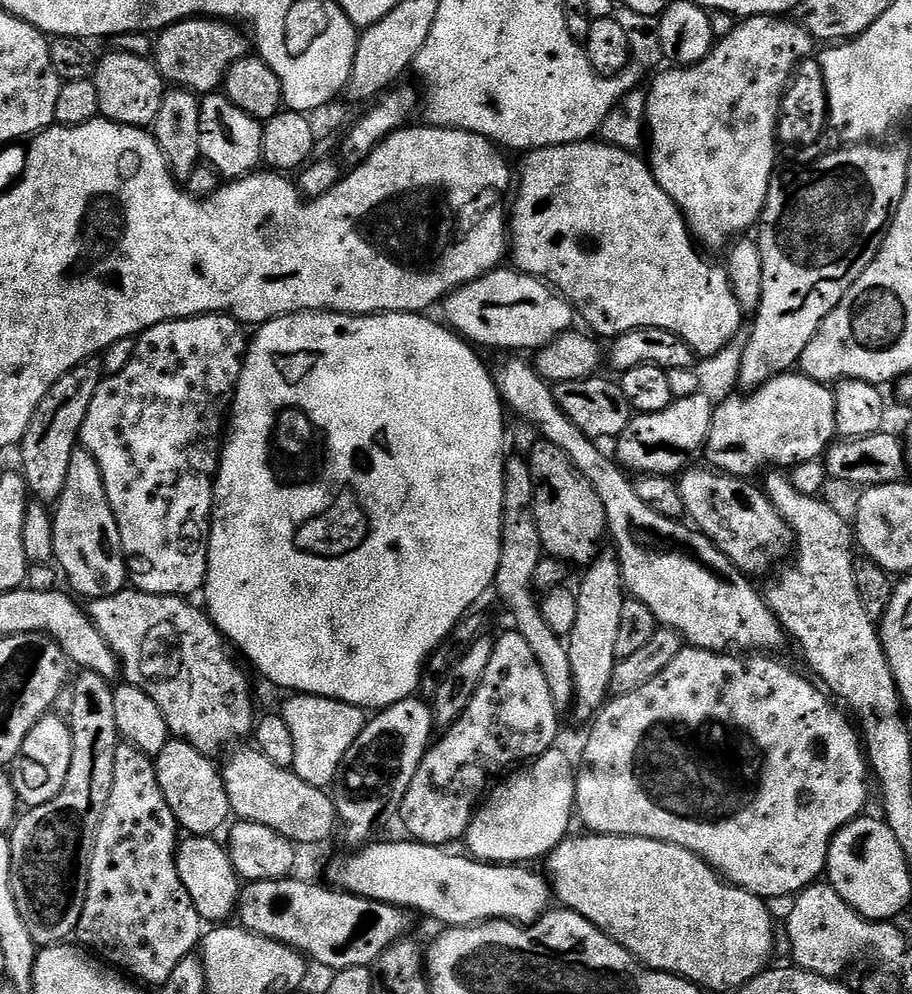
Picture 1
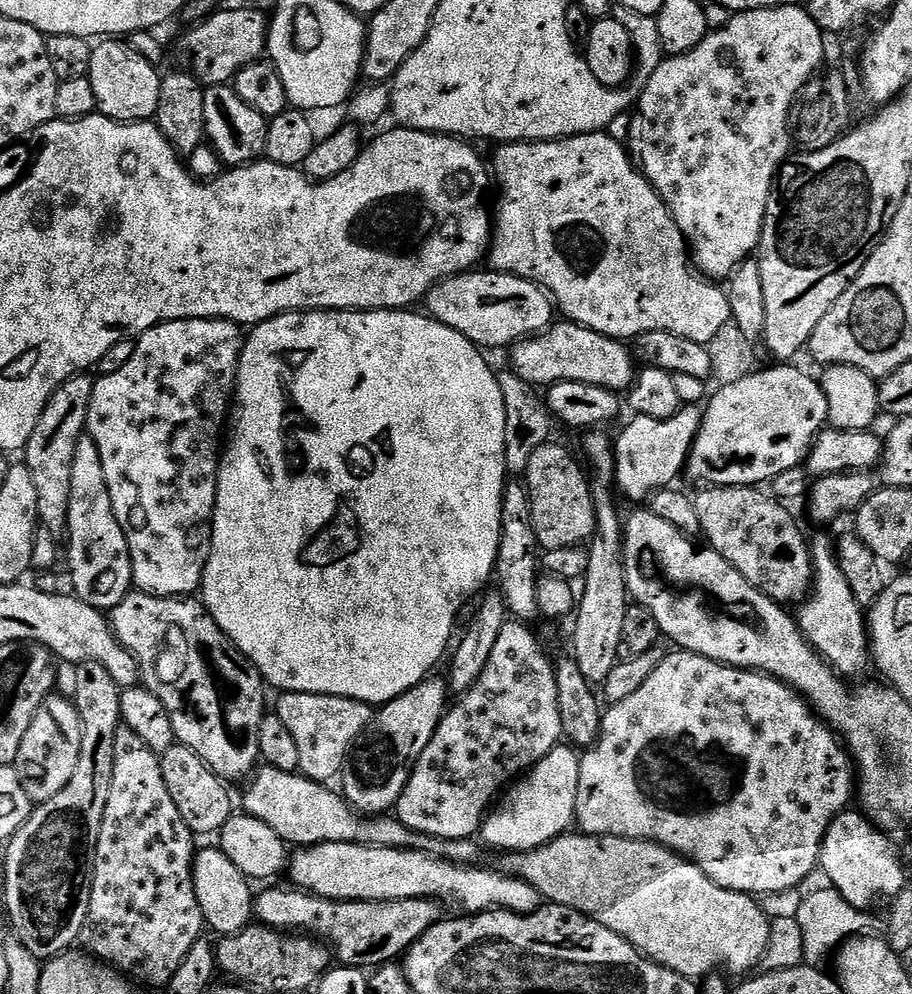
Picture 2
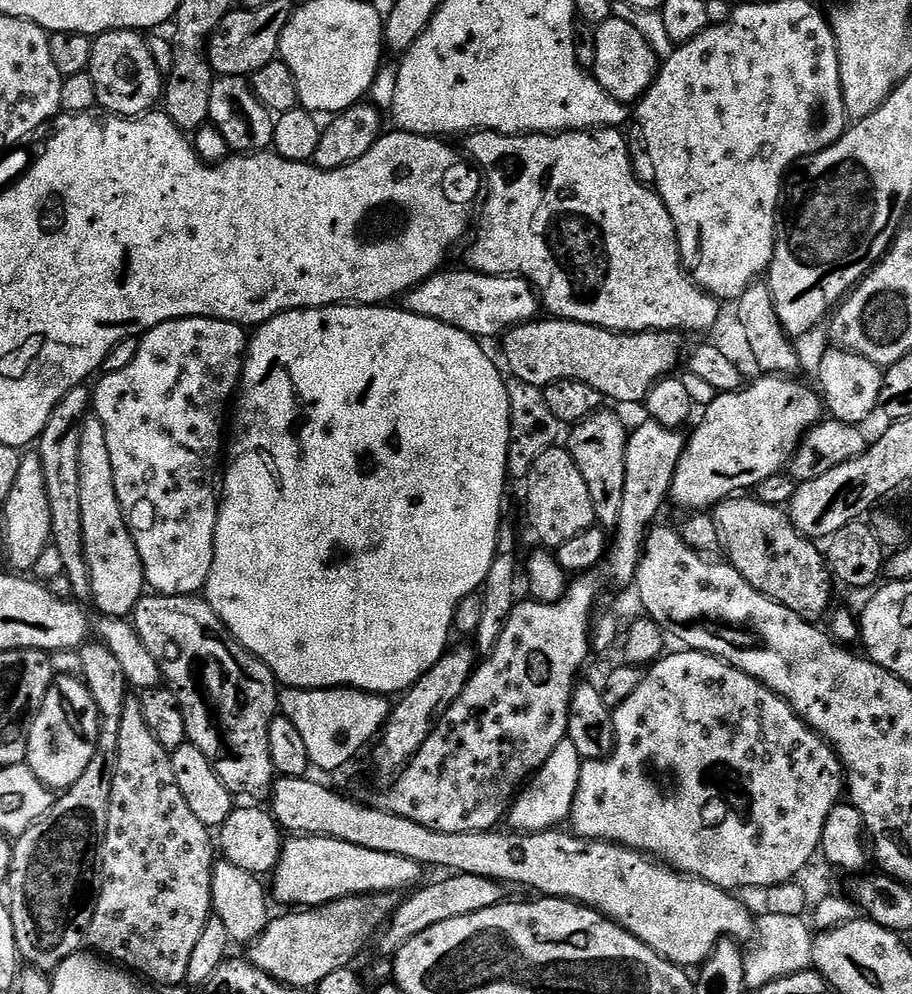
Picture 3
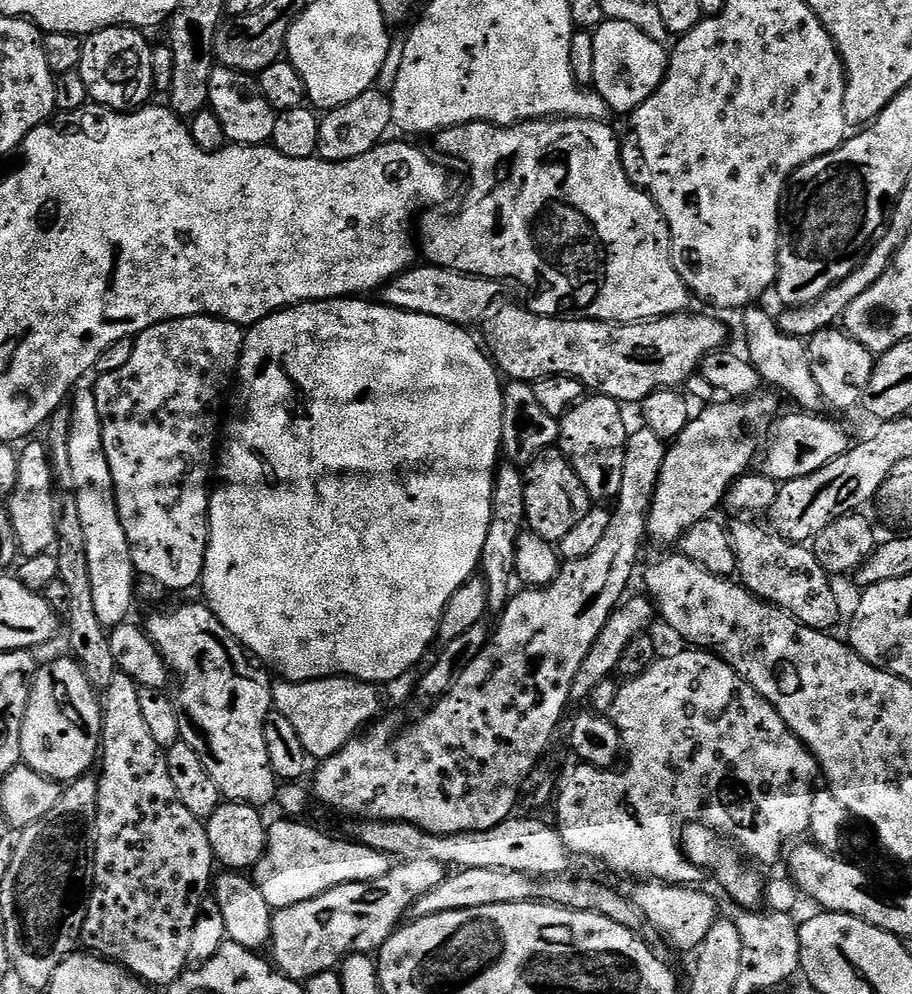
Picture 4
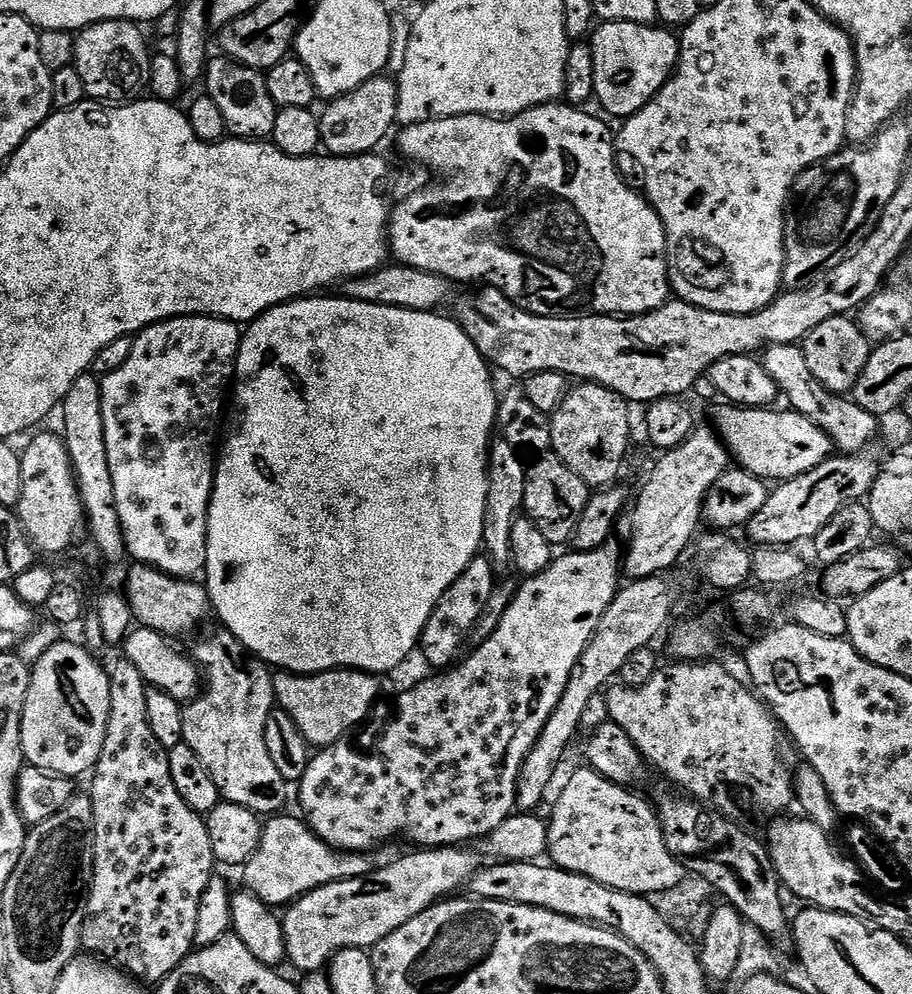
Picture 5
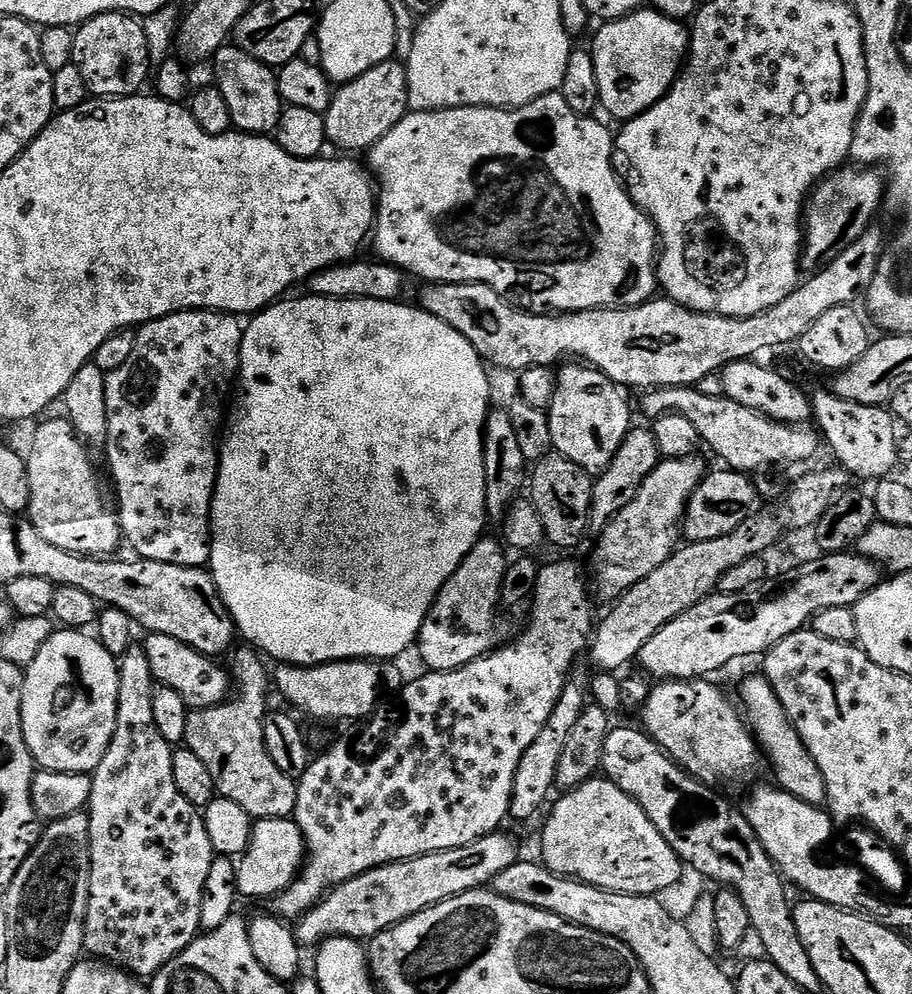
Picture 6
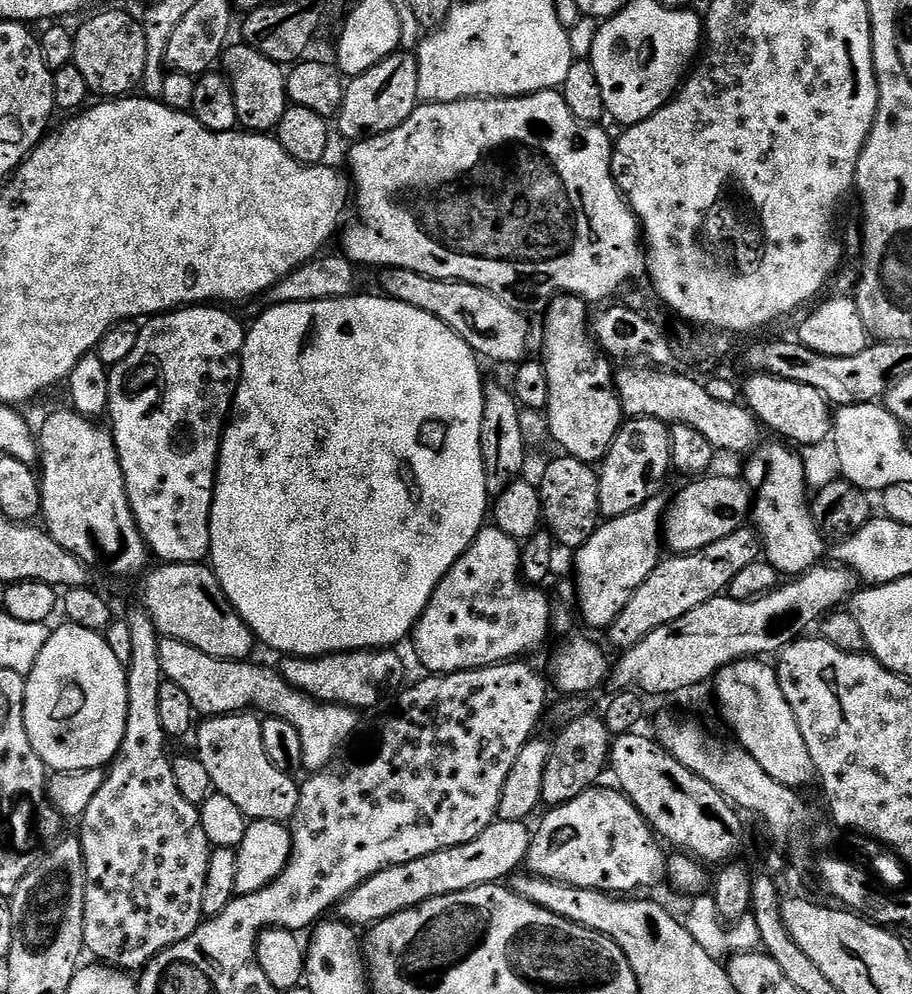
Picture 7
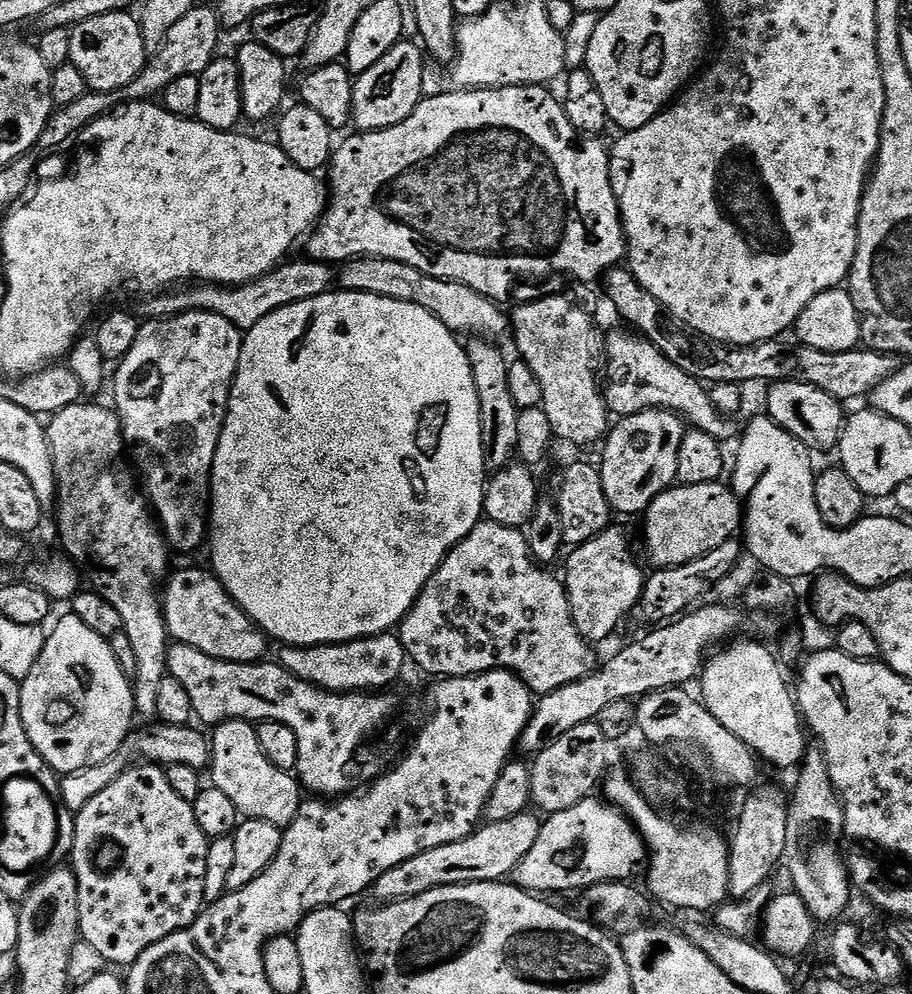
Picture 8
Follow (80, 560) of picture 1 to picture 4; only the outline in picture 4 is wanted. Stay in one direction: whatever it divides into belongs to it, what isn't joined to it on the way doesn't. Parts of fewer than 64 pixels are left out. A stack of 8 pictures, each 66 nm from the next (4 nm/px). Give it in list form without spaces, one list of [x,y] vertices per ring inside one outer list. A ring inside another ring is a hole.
[[[77,391],[71,397],[70,407],[70,485],[76,491],[74,503],[78,510],[78,518],[82,518],[82,534],[86,534],[86,558],[90,562],[90,586],[94,598],[94,611],[98,614],[98,622],[109,630],[117,628],[119,624],[129,623],[132,612],[132,603],[136,600],[136,580],[138,573],[132,561],[132,544],[126,538],[126,530],[122,530],[122,518],[118,518],[116,505],[116,491],[114,478],[110,474],[110,462],[106,458],[106,450],[102,442],[102,418],[98,414],[98,402],[95,391]]]

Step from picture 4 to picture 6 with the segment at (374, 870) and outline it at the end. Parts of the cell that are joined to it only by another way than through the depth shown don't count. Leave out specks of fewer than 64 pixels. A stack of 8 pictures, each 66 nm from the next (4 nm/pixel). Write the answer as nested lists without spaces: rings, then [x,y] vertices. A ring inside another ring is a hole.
[[[270,818],[269,820],[256,820],[252,826],[252,837],[250,846],[239,857],[236,864],[236,891],[241,897],[244,896],[268,896],[274,898],[282,890],[286,890],[296,881],[306,863],[306,849],[304,846],[304,835],[297,828],[295,819],[292,818]]]

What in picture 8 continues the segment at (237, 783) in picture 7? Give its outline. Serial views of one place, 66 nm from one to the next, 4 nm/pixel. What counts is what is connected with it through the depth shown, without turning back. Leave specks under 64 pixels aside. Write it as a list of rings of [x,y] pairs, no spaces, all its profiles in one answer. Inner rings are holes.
[[[228,720],[211,729],[210,784],[222,790],[222,794],[227,794],[241,817],[274,822],[283,830],[300,813],[302,785],[293,773],[278,770],[278,766],[266,758],[256,730],[257,725],[247,720]]]

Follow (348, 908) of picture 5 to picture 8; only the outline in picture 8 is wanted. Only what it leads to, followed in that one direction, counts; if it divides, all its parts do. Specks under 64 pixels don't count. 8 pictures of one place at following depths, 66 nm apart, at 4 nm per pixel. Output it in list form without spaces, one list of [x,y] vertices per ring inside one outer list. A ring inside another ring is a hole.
[[[532,814],[506,818],[506,822],[485,823],[476,829],[471,836],[458,842],[450,842],[446,846],[438,846],[434,850],[426,850],[426,854],[418,854],[418,858],[410,858],[410,862],[402,862],[402,866],[394,866],[394,870],[386,870],[382,878],[374,885],[377,901],[391,902],[414,898],[418,894],[426,894],[426,890],[434,890],[442,886],[455,884],[481,884],[487,880],[503,881],[511,877],[517,866],[530,854],[534,841],[538,839],[541,821],[535,820]]]

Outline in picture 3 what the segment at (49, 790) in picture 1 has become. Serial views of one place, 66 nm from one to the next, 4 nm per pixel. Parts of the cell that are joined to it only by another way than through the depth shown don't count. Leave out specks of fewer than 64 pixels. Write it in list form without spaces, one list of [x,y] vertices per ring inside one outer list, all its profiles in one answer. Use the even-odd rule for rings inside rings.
[[[57,675],[28,725],[27,766],[47,788],[69,788],[90,766],[99,739],[100,712],[83,679]]]

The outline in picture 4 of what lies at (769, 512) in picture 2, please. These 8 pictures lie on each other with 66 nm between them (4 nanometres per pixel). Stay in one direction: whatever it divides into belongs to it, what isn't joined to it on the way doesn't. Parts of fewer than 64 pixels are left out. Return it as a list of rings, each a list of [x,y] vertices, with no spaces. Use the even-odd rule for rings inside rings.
[[[751,519],[737,520],[740,521],[736,525],[731,525],[730,535],[739,583],[753,596],[793,616],[799,624],[831,633],[840,620],[840,600],[832,589],[833,577],[820,565],[815,551],[803,543],[782,538],[771,527],[751,524]]]

